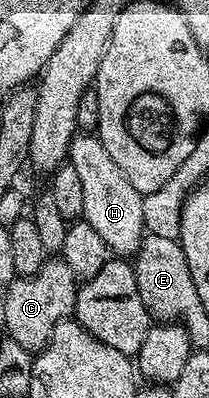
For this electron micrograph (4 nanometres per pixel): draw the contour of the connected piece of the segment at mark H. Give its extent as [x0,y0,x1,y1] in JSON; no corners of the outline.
[68,135,146,258]

